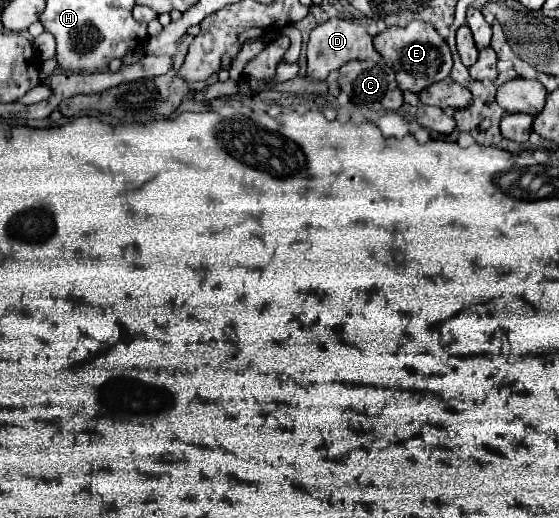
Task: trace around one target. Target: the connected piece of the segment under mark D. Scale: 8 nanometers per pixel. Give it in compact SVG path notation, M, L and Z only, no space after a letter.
M332 17L326 23L316 25L312 29L312 35L308 41L308 75L312 79L324 81L330 75L330 71L340 69L344 63L348 63L352 59L380 61L380 53L374 49L374 37L366 31L364 25L348 21L348 19Z

